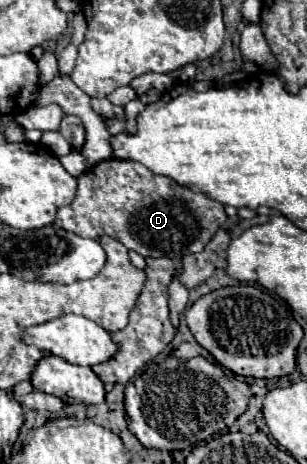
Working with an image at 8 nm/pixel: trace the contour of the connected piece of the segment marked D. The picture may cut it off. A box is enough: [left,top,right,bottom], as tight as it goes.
[54,158,226,262]

